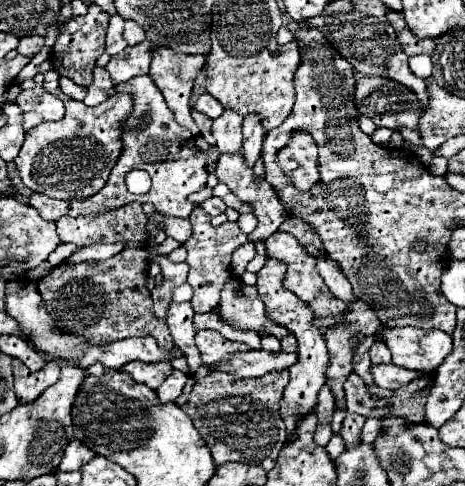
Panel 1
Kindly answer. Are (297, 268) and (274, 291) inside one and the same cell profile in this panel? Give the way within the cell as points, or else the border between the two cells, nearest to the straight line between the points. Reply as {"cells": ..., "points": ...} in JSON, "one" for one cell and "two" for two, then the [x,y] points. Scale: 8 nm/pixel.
{"cells":"two","points":[[267,257],[281,260],[281,263],[287,264],[284,286],[290,292],[299,296],[301,301],[312,307],[316,315],[317,327],[325,335]]}

